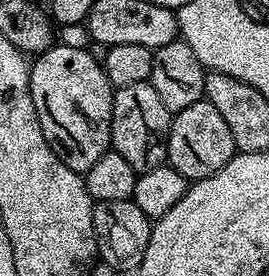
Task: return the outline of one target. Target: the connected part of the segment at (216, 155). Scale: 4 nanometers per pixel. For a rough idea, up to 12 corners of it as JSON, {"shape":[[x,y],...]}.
{"shape":[[206,98],[174,112],[166,162],[188,181],[236,153]]}

